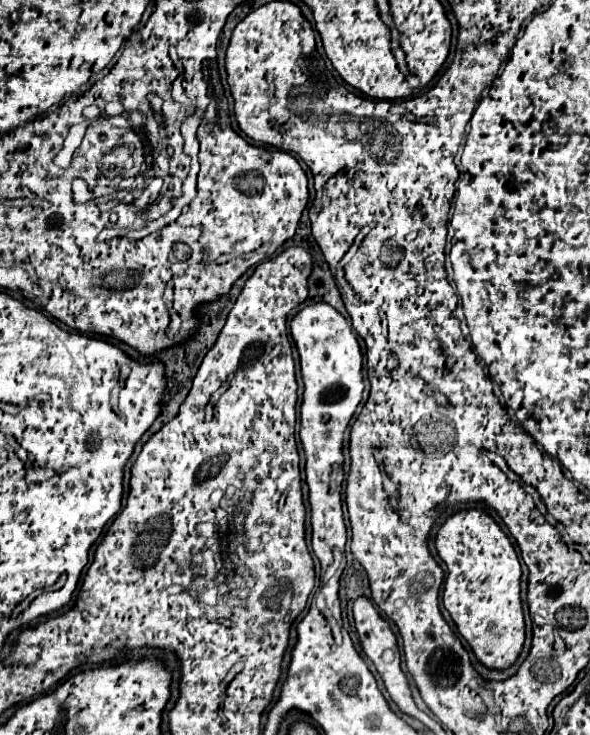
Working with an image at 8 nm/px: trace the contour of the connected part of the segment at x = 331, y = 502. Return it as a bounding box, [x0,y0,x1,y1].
[291,301,361,571]

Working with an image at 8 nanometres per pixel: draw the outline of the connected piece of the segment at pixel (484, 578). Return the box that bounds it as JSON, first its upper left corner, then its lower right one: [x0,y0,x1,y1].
[435,509,525,669]

